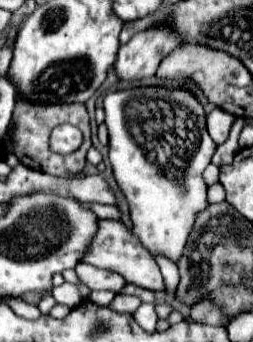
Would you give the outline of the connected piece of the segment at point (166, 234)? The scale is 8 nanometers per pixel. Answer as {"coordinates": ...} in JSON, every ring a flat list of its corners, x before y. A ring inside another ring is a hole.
{"coordinates":[[133,87,115,91,113,95,105,97,103,105,105,105,105,125,109,129,109,161,113,165,113,175,115,175,121,191,125,193,125,197,129,201,133,233,141,239,143,247,147,247,151,251,151,255,163,253,169,259,177,261,181,257,183,249,185,249,187,235,193,227,195,215,207,207,207,185,205,185,201,173,209,165,211,155,214,155,217,148,217,145,211,141,208,132,203,131,203,127,205,127,203,105,197,101,197,97,189,89,158,87],[143,95,175,101,179,105,185,105,189,111,195,111,195,115,197,115,197,123,199,123,199,129,201,129,201,143,199,143,197,153,191,157,191,163,187,165,187,173,185,173,181,185,171,183,165,175,159,175,159,171,155,171,155,167,151,167,151,163,147,163,147,155,143,155,143,149,137,147,137,143,131,139,131,135,125,127,125,115,123,115,125,105,131,99,137,99,137,97,143,97]]}

